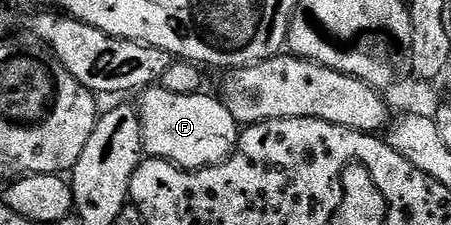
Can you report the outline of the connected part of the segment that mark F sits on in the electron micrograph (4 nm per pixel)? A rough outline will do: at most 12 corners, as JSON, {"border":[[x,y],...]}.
{"border":[[150,87],[135,108],[146,158],[206,169],[238,123],[207,93]]}

